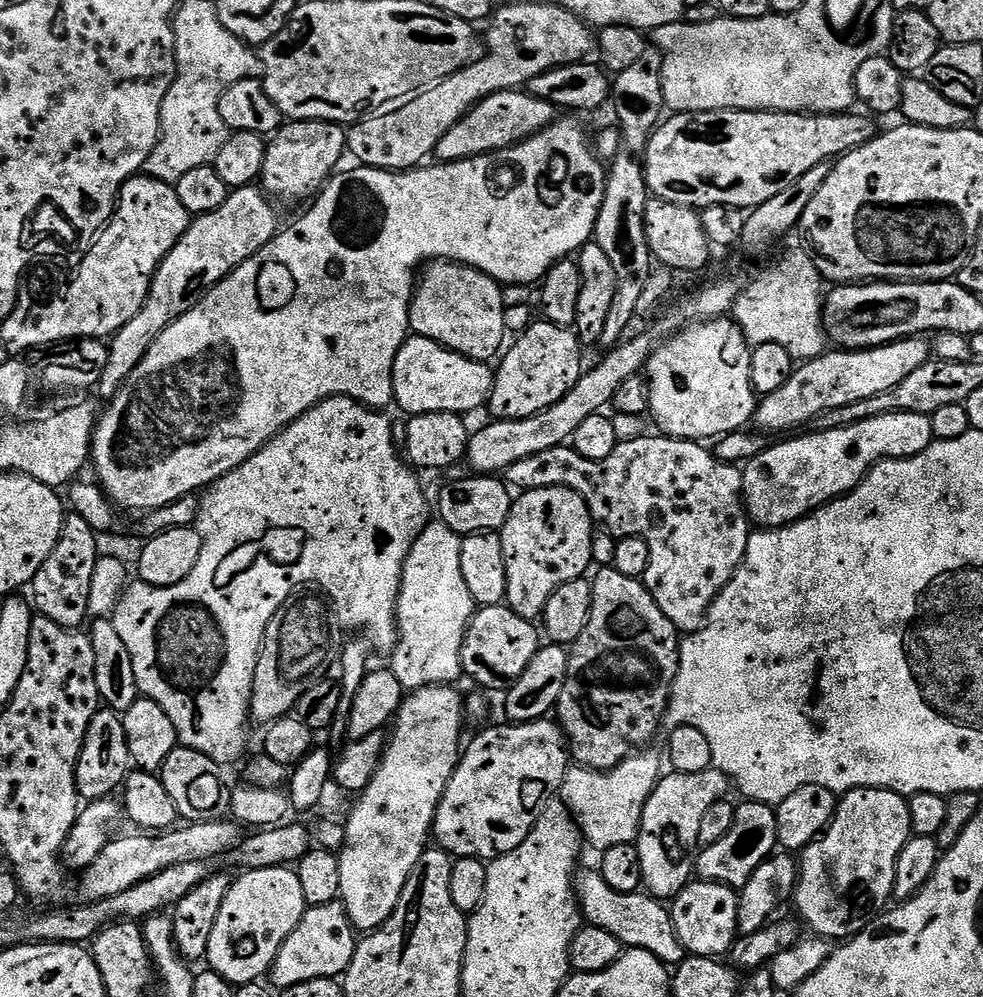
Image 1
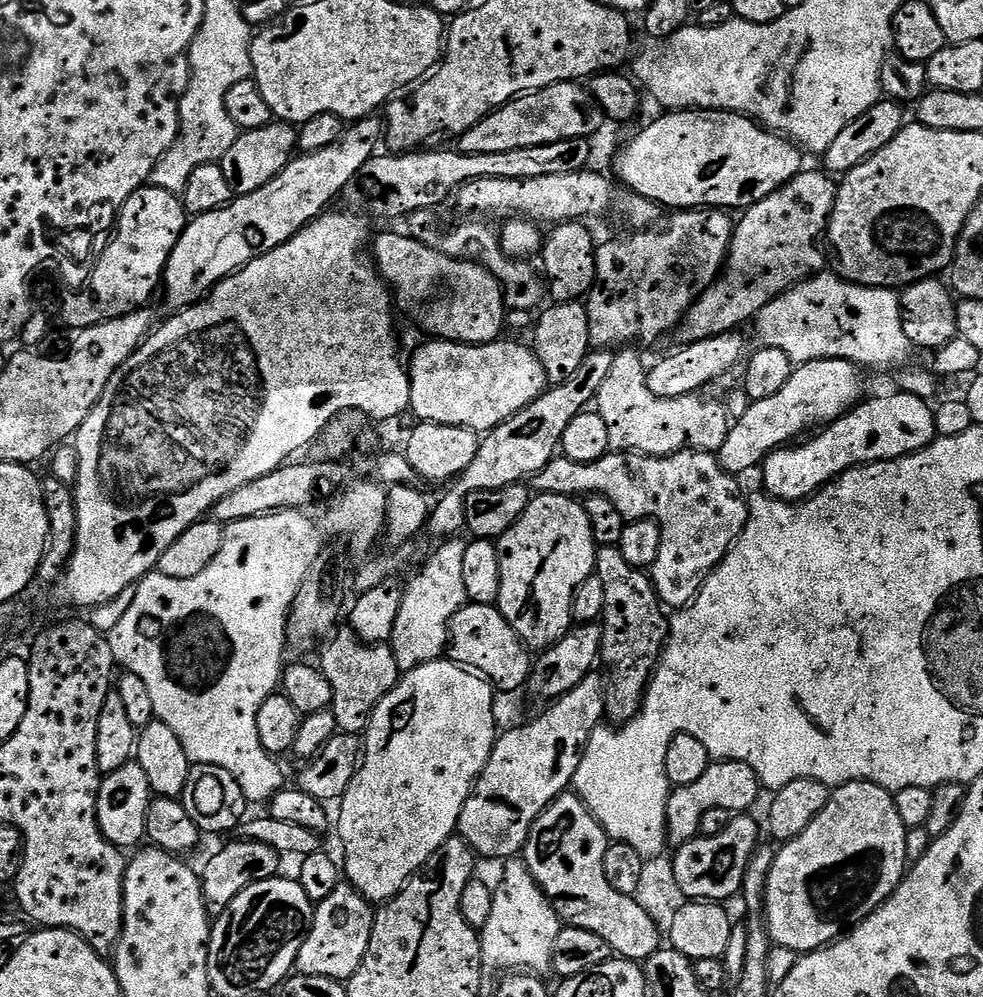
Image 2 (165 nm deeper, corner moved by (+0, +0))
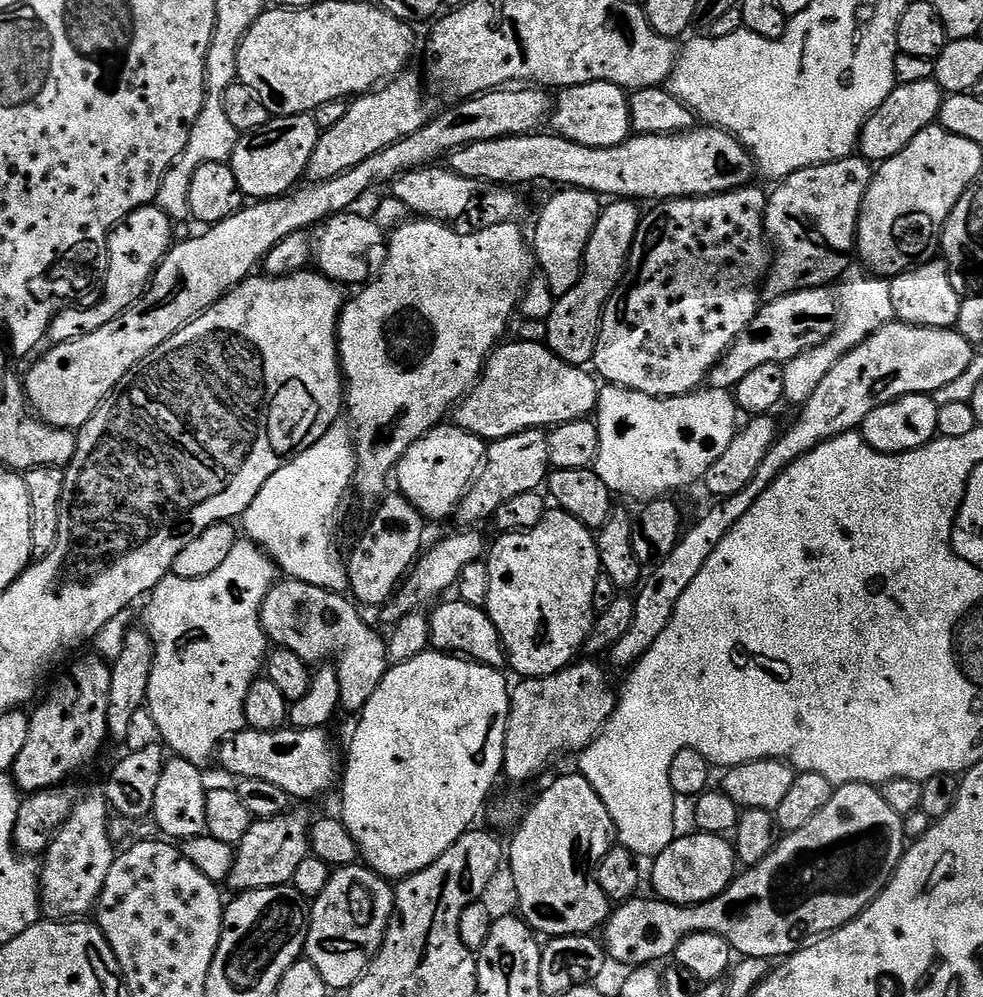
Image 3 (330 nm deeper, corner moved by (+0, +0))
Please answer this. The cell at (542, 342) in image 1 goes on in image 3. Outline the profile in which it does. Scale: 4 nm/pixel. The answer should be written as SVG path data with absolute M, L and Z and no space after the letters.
M616 198L611 201L612 204L601 211L598 222L594 226L594 234L590 234L590 242L586 246L584 255L584 270L580 273L580 281L576 292L559 297L553 306L553 312L547 318L548 339L546 346L558 358L562 358L568 364L577 366L588 366L592 364L594 350L598 342L600 333L600 323L604 317L604 307L608 300L616 292L616 287L624 279L624 273L628 267L628 255L632 252L634 238L638 234L638 226L642 219L642 208L639 203L633 202L628 198Z

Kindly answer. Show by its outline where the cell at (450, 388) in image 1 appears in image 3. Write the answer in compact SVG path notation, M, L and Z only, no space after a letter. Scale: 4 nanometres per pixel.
M501 343L488 357L480 381L456 405L454 423L457 428L491 442L531 428L548 430L557 424L582 420L595 413L601 385L591 371L566 363L543 343L508 343Z

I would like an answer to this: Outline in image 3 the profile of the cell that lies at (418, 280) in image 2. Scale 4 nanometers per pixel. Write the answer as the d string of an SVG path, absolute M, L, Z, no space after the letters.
M349 210L347 212L339 212L337 216L329 216L323 224L319 225L318 235L314 240L315 267L323 276L336 281L341 286L347 286L347 284L363 285L370 276L370 272L368 273L368 263L376 255L378 255L377 257L381 255L382 249L386 244L386 232L378 227L372 218L369 218L367 215L366 217L359 216L358 213L359 211Z

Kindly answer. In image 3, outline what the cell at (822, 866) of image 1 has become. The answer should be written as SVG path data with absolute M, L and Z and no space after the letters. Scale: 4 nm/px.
M841 784L833 791L830 802L826 802L826 806L822 806L802 830L787 833L763 862L741 871L725 892L705 904L671 904L659 898L633 898L625 904L616 904L602 925L602 943L607 959L627 966L652 966L657 963L655 960L675 957L682 938L695 932L709 932L726 938L733 953L741 957L779 961L861 916L888 885L905 851L904 821L886 806L879 787Z

